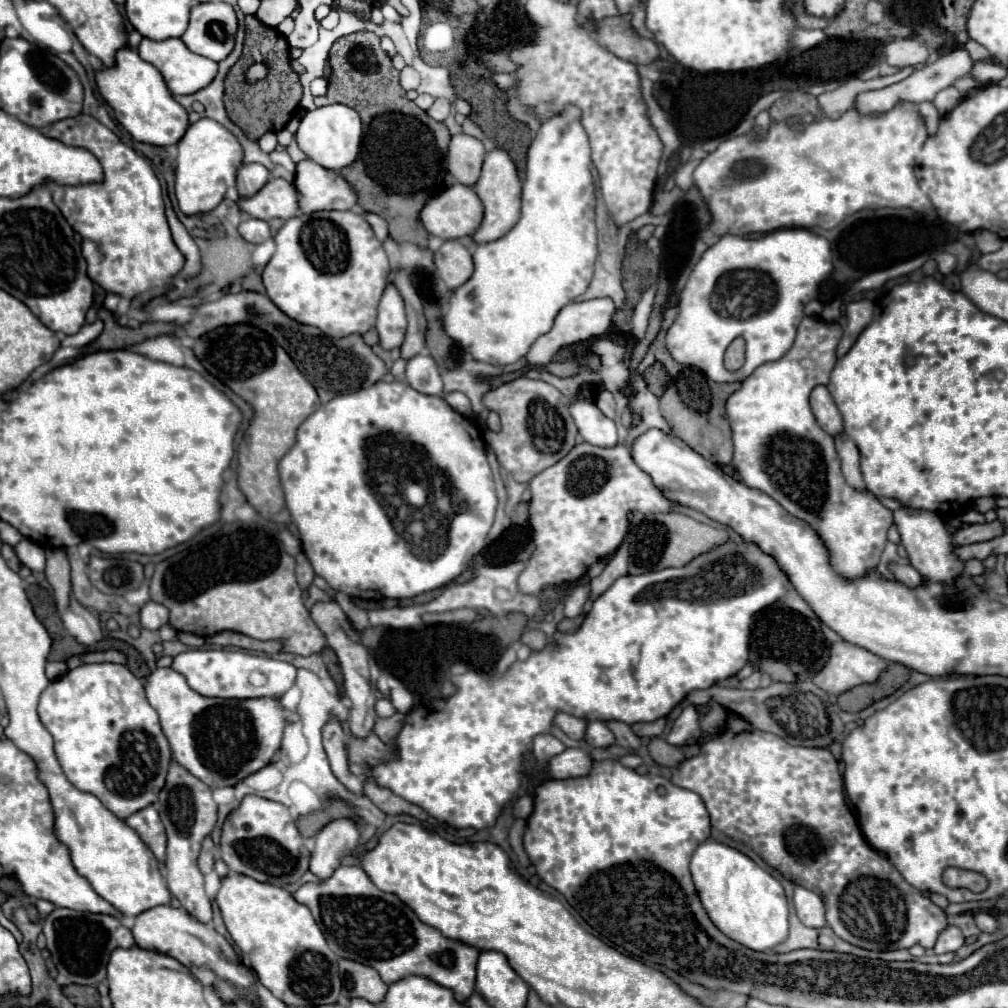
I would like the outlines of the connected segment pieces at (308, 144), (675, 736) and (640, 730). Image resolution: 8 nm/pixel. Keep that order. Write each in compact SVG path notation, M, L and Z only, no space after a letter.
M330 104L316 110L310 110L300 120L300 128L296 132L296 142L300 150L314 162L318 162L324 168L330 170L342 170L350 166L358 152L360 152L360 140L362 140L362 124L356 110L344 104Z
M686 706L682 710L682 714L674 720L672 732L668 734L666 742L674 744L674 746L684 746L684 744L692 744L696 742L700 736L700 728L698 728L698 712L694 706Z
M658 718L658 720L654 720L654 722L634 724L632 730L634 730L638 736L650 736L650 738L654 738L654 736L660 736L660 734L662 734L664 724L666 724L666 720L664 720L664 718Z

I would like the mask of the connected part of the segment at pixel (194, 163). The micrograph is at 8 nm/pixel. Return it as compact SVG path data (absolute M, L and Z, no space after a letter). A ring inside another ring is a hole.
M202 118L190 124L184 138L178 142L176 198L180 210L188 216L214 210L222 202L226 190L236 186L236 172L242 166L242 162L244 162L242 146L228 128L222 128L222 124L210 118Z

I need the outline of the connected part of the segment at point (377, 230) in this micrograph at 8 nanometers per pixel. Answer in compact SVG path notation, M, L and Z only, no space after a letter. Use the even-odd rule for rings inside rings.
M364 212L364 216L366 216L366 220L370 222L374 234L384 242L384 240L390 236L390 234L388 234L388 224L386 224L386 220L380 218L378 214L368 214L368 212Z

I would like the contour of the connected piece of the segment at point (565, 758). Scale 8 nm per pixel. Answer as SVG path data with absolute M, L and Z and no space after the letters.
M568 748L562 754L550 760L550 776L552 778L574 778L586 776L592 768L592 756L582 748Z

